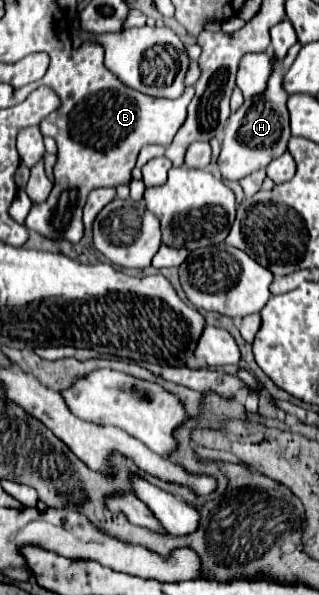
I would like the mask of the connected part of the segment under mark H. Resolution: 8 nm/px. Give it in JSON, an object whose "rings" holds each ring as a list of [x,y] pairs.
{"rings":[[[274,61],[274,73],[268,81],[268,89],[254,97],[244,101],[244,105],[230,115],[226,127],[224,127],[224,141],[220,155],[216,159],[216,167],[222,179],[238,181],[240,177],[246,177],[258,169],[264,169],[272,159],[280,157],[286,151],[288,139],[290,139],[290,123],[288,123],[288,109],[286,109],[288,93],[282,87],[282,73],[278,63]]]}

